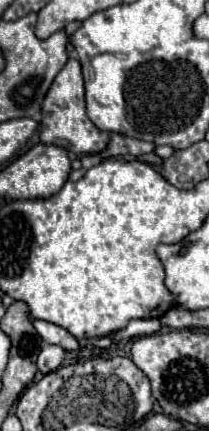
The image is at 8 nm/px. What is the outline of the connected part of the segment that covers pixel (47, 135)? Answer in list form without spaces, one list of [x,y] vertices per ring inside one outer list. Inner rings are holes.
[[[68,60],[68,64],[60,70],[56,76],[50,92],[46,94],[42,102],[42,118],[40,122],[40,140],[42,144],[56,144],[66,148],[68,152],[74,154],[99,153],[106,148],[106,141],[109,137],[107,132],[100,132],[90,118],[86,116],[84,108],[84,80],[82,80],[82,70],[78,60]]]

